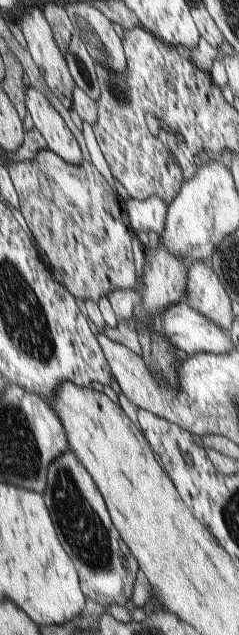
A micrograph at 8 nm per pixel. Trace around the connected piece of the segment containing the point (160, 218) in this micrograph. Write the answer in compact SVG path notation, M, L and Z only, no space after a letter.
M148 197L146 201L129 199L124 204L124 209L129 211L130 219L134 226L134 233L149 233L153 231L159 236L165 228L167 205L160 197Z

